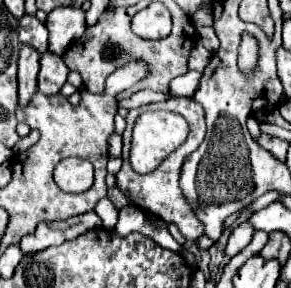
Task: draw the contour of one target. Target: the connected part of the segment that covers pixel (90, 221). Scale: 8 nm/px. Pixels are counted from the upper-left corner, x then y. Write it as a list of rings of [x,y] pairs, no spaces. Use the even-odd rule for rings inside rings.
[[[89,210],[81,216],[67,218],[67,220],[41,222],[41,224],[37,224],[35,232],[21,238],[19,246],[21,246],[23,254],[39,252],[49,246],[59,246],[65,240],[73,240],[75,236],[79,236],[91,228],[97,228],[97,226],[101,226],[101,218],[93,210]]]

